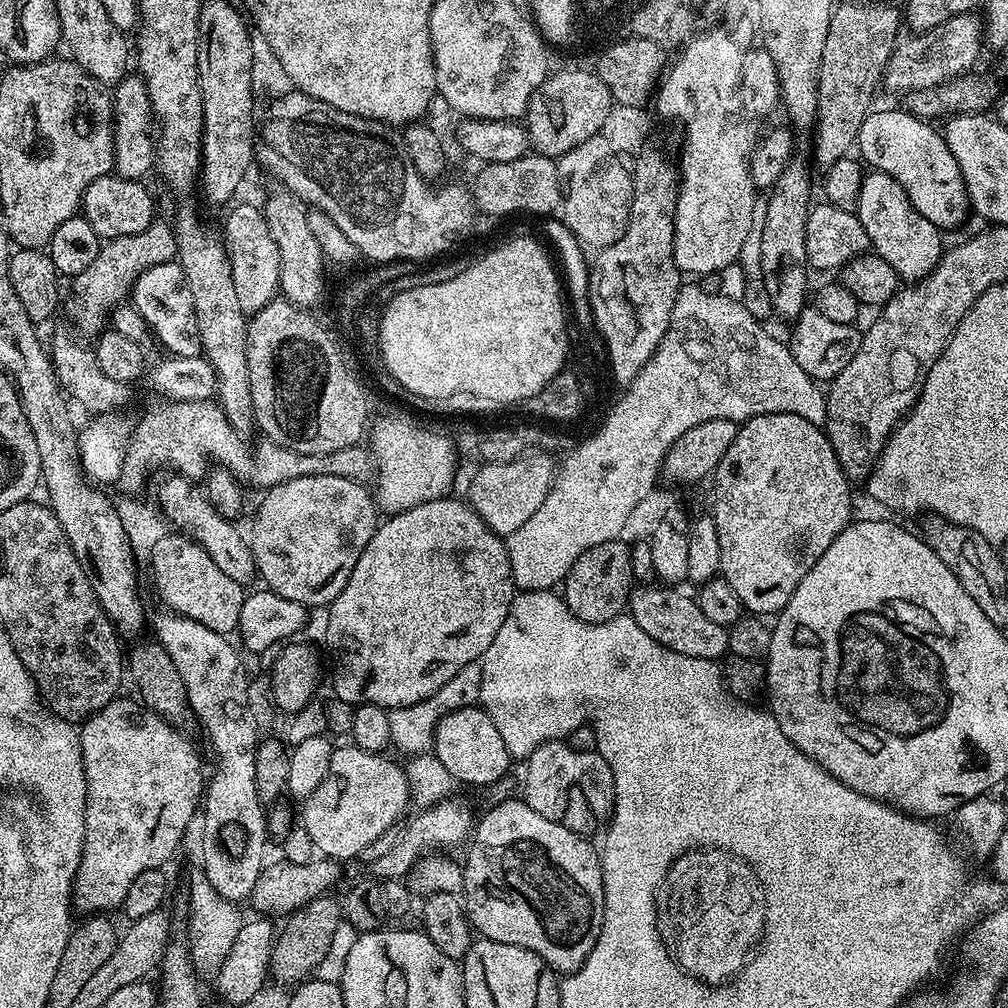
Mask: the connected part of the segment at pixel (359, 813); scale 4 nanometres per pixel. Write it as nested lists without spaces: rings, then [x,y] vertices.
[[[345,743],[345,748],[333,747],[332,757],[329,762],[329,772],[322,779],[322,784],[309,797],[302,800],[304,809],[298,812],[304,821],[302,827],[310,836],[315,851],[321,857],[328,857],[329,860],[345,862],[344,860],[355,861],[384,832],[392,832],[392,823],[407,810],[410,805],[410,785],[408,774],[403,767],[400,768],[392,760],[387,760],[387,755],[378,752],[367,752],[356,747],[355,744]]]

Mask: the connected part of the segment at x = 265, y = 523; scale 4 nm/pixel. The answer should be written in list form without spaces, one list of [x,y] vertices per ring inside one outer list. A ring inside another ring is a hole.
[[[307,476],[282,482],[267,489],[256,508],[256,517],[252,520],[250,543],[259,579],[265,580],[267,591],[282,594],[290,602],[302,602],[309,610],[323,609],[342,594],[362,550],[376,532],[378,505],[373,493],[364,489],[359,480],[334,478],[333,476]]]

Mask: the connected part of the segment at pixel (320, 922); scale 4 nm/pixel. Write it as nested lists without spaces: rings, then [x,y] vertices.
[[[328,894],[319,896],[287,917],[286,926],[275,937],[269,964],[271,977],[277,983],[284,986],[301,983],[321,964],[333,941],[334,932],[343,919],[341,903],[333,902],[331,898]]]

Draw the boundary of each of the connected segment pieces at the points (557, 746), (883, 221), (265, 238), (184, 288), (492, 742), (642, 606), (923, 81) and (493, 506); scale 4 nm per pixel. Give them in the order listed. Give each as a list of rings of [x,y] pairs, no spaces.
[[[553,738],[544,744],[539,744],[525,759],[524,764],[526,764],[526,768],[524,780],[522,776],[520,782],[520,798],[536,814],[540,814],[544,818],[553,818],[554,812],[550,809],[552,796],[558,798],[565,795],[568,782],[571,782],[575,788],[582,790],[586,803],[590,806],[590,810],[594,810],[596,817],[611,817],[614,806],[614,774],[610,774],[610,766],[606,762],[606,758],[602,758],[599,752],[574,750],[563,739]]]
[[[872,170],[865,175],[862,182],[862,194],[858,196],[855,214],[862,222],[862,230],[866,230],[871,251],[877,256],[886,258],[886,262],[890,262],[890,266],[894,266],[896,275],[900,277],[901,281],[923,280],[924,277],[932,273],[942,255],[942,247],[940,248],[941,229],[936,228],[934,222],[922,218],[922,214],[918,214],[918,210],[914,210],[914,206],[908,201],[906,190],[902,190],[902,186],[898,186],[898,182],[894,182],[894,178],[890,178],[890,174],[882,174]]]
[[[240,204],[237,208],[229,207],[227,209],[228,217],[224,220],[224,232],[222,239],[224,248],[228,252],[228,261],[230,262],[230,271],[233,274],[235,296],[241,310],[245,314],[257,312],[262,306],[271,300],[277,299],[280,292],[280,259],[278,258],[278,246],[274,238],[270,235],[270,226],[266,226],[266,218],[259,207],[252,204]]]
[[[178,262],[150,266],[132,283],[130,302],[142,314],[148,324],[148,331],[160,339],[165,353],[173,356],[201,355],[198,326],[192,305],[192,296],[188,293],[188,276]]]
[[[479,706],[459,708],[441,717],[436,724],[432,748],[438,762],[442,762],[442,766],[446,766],[446,770],[450,770],[450,774],[461,785],[490,786],[510,772],[508,768],[510,757],[506,750],[506,742],[502,742],[502,734],[498,734],[494,722],[490,722],[484,709]]]
[[[640,586],[633,591],[628,601],[627,611],[634,618],[634,622],[638,622],[638,626],[642,626],[642,630],[646,630],[646,634],[650,634],[650,638],[654,638],[654,642],[658,642],[678,654],[690,654],[690,658],[706,658],[720,662],[729,655],[729,629],[718,626],[718,622],[712,621],[711,618],[706,618],[706,614],[702,614],[702,610],[698,606],[695,595],[687,596],[686,593],[679,592],[681,589],[676,586],[648,587],[652,586]]]
[[[964,12],[960,16],[951,16],[945,24],[939,24],[911,38],[913,40],[905,44],[903,41],[888,59],[882,81],[885,89],[888,87],[890,91],[901,94],[921,92],[971,73],[980,56],[980,47],[983,49],[986,44],[986,24],[979,15]]]
[[[525,454],[510,462],[481,464],[475,469],[476,477],[468,488],[466,500],[495,536],[507,538],[514,534],[542,505],[558,471],[557,461],[552,458],[548,454]]]

